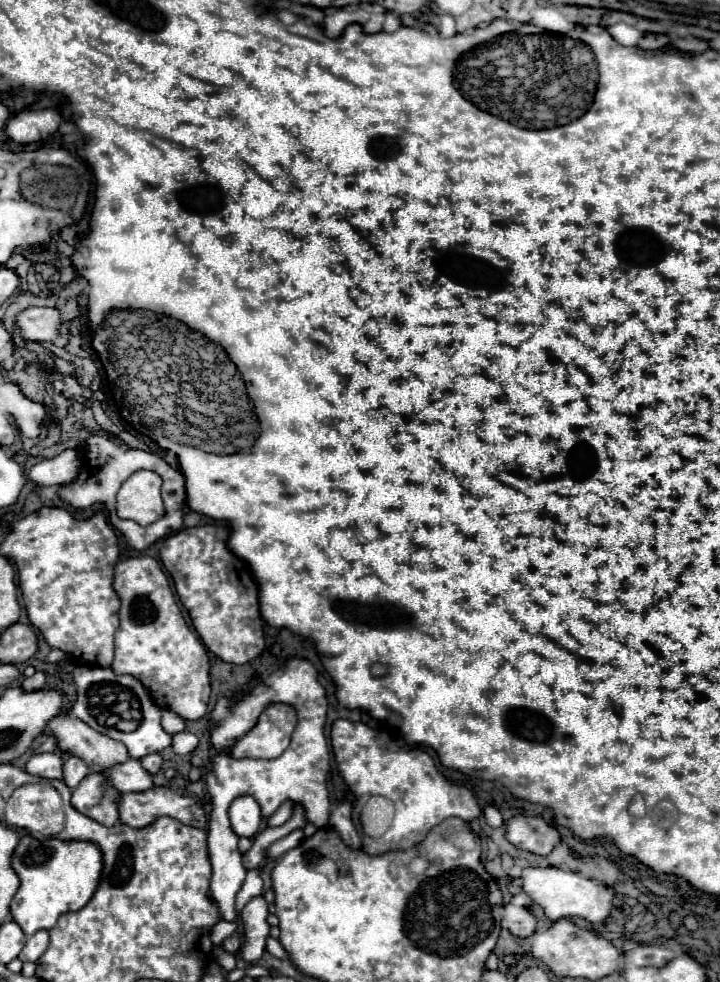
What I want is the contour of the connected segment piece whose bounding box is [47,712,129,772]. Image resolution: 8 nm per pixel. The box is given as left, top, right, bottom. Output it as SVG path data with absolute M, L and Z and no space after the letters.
M69 712L55 716L55 720L49 720L47 726L55 734L57 746L71 756L79 756L93 772L121 764L129 758L127 748L121 742L95 732Z

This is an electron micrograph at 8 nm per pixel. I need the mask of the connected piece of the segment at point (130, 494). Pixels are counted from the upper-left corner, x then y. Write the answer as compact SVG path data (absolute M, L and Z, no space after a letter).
M151 470L135 472L117 494L117 516L148 526L162 515L161 476Z

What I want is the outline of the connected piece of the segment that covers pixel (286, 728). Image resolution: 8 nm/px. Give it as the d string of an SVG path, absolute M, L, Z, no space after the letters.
M271 704L259 718L257 726L245 734L235 746L235 758L277 758L291 742L297 716L293 706Z

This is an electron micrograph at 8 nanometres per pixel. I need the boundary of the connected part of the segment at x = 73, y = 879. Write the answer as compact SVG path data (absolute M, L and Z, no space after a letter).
M27 834L15 848L11 866L21 880L9 908L11 918L27 936L31 936L37 930L51 930L61 914L81 910L91 900L101 878L103 854L91 842L65 842L59 838L39 842Z

